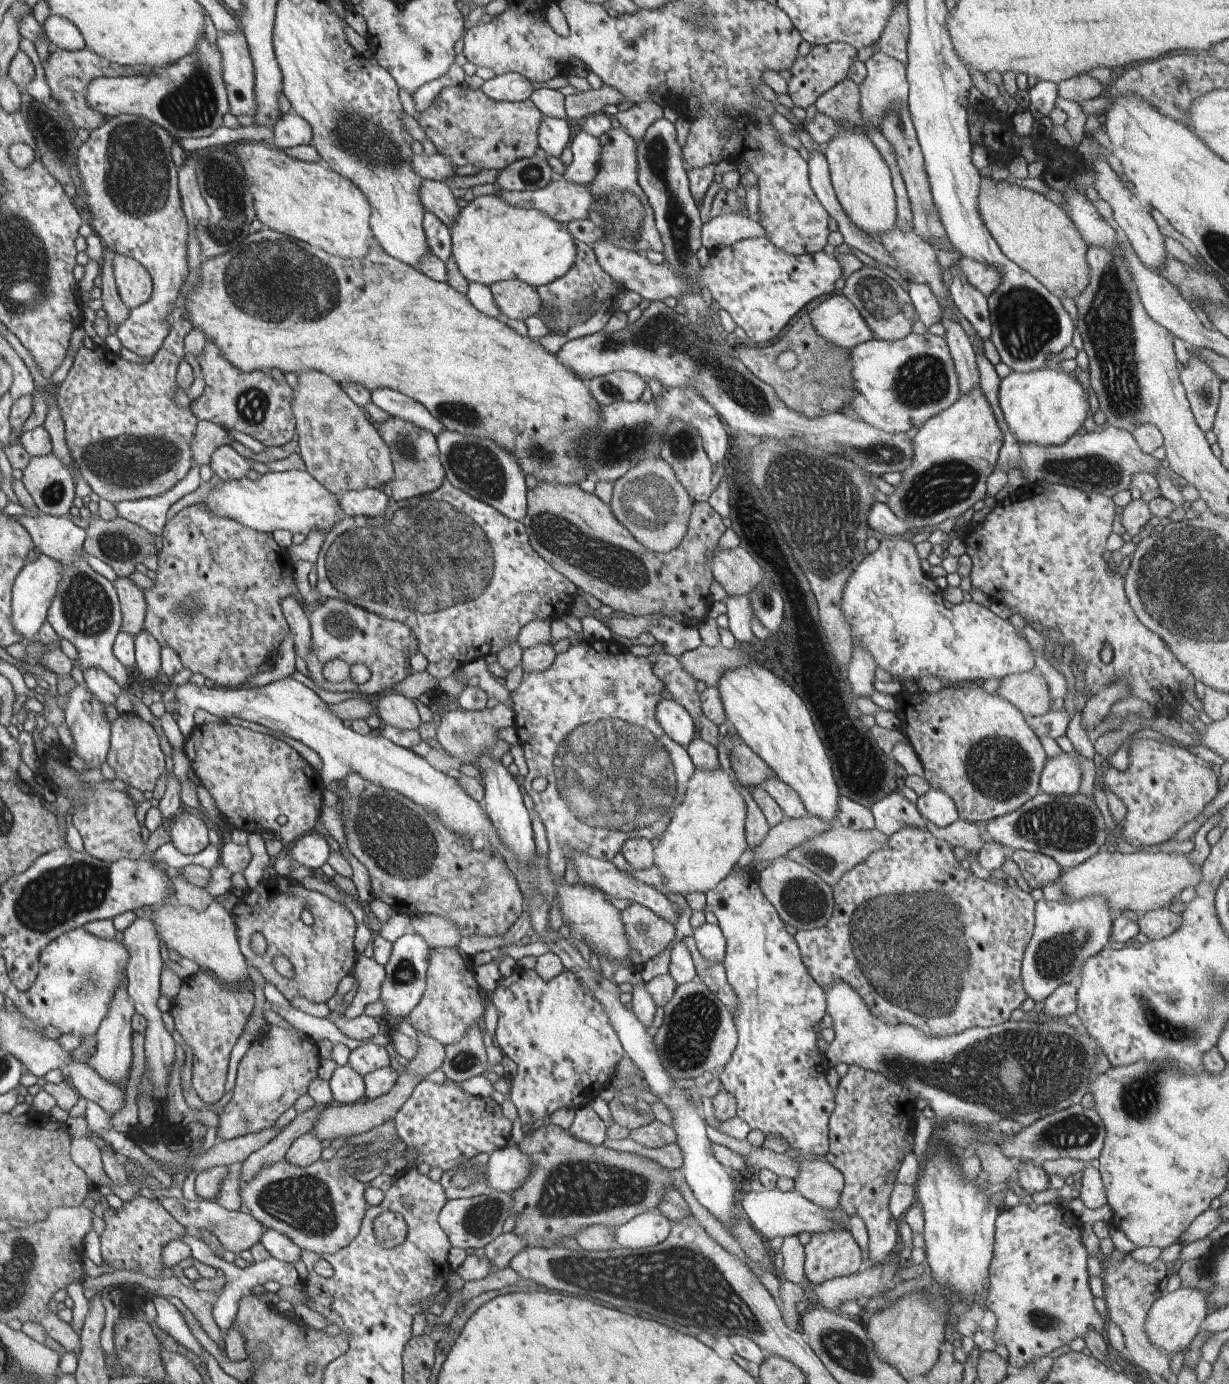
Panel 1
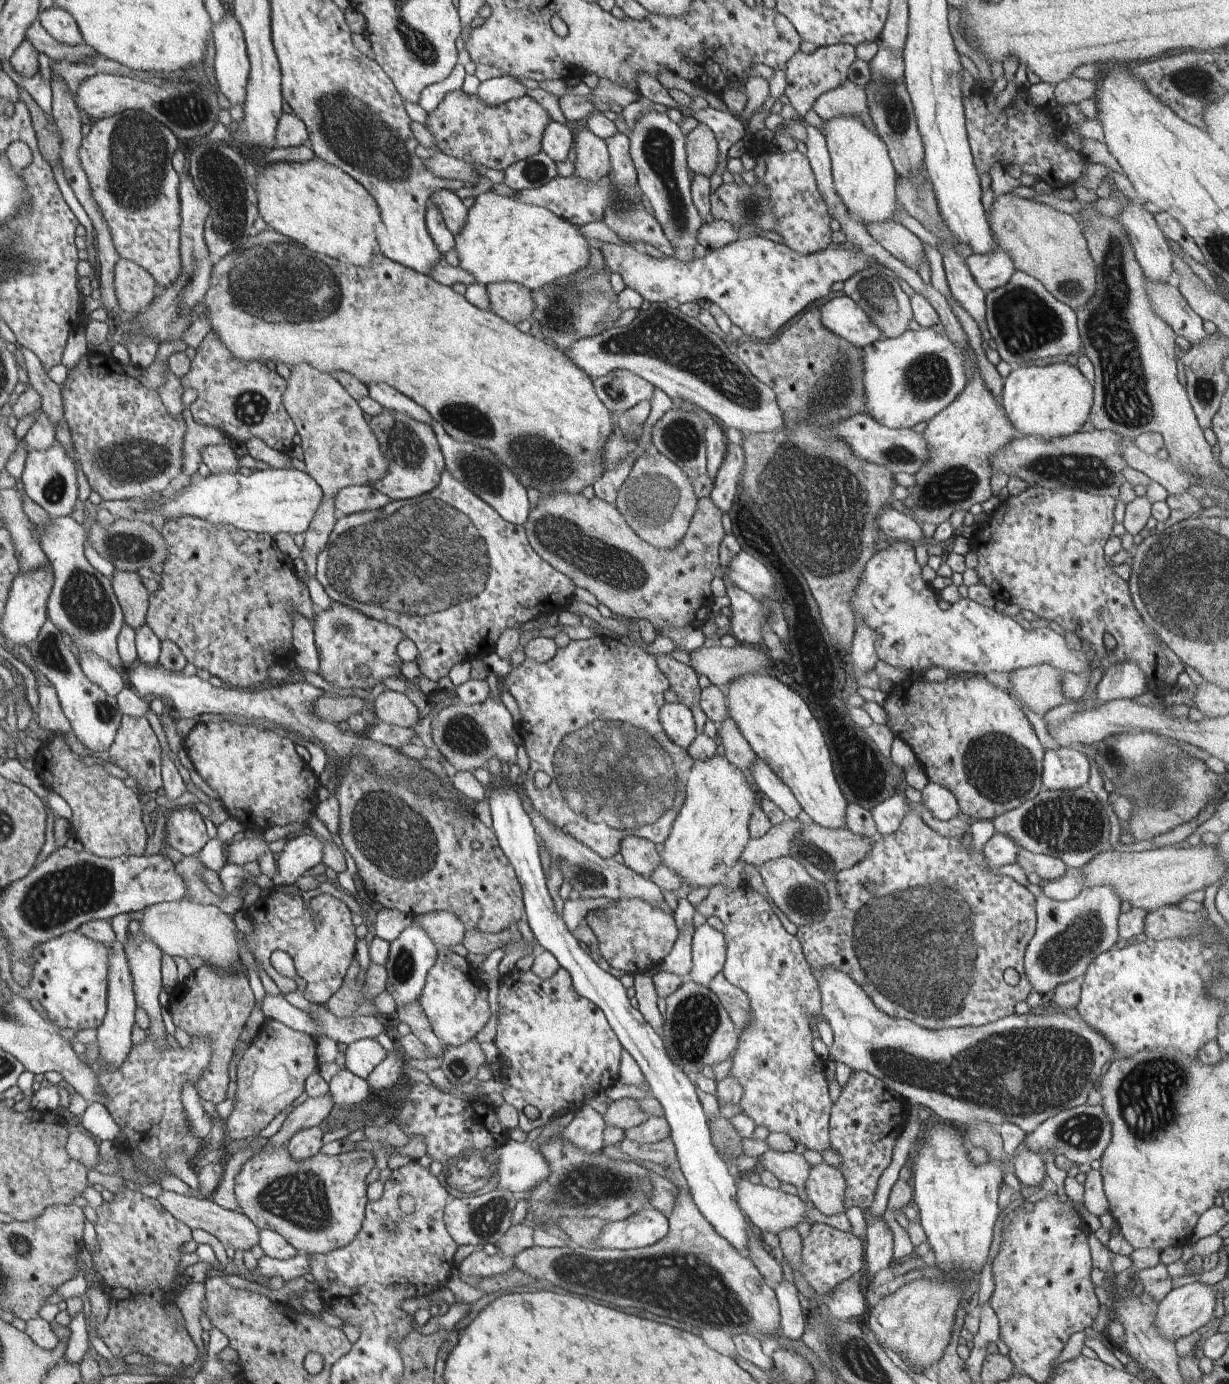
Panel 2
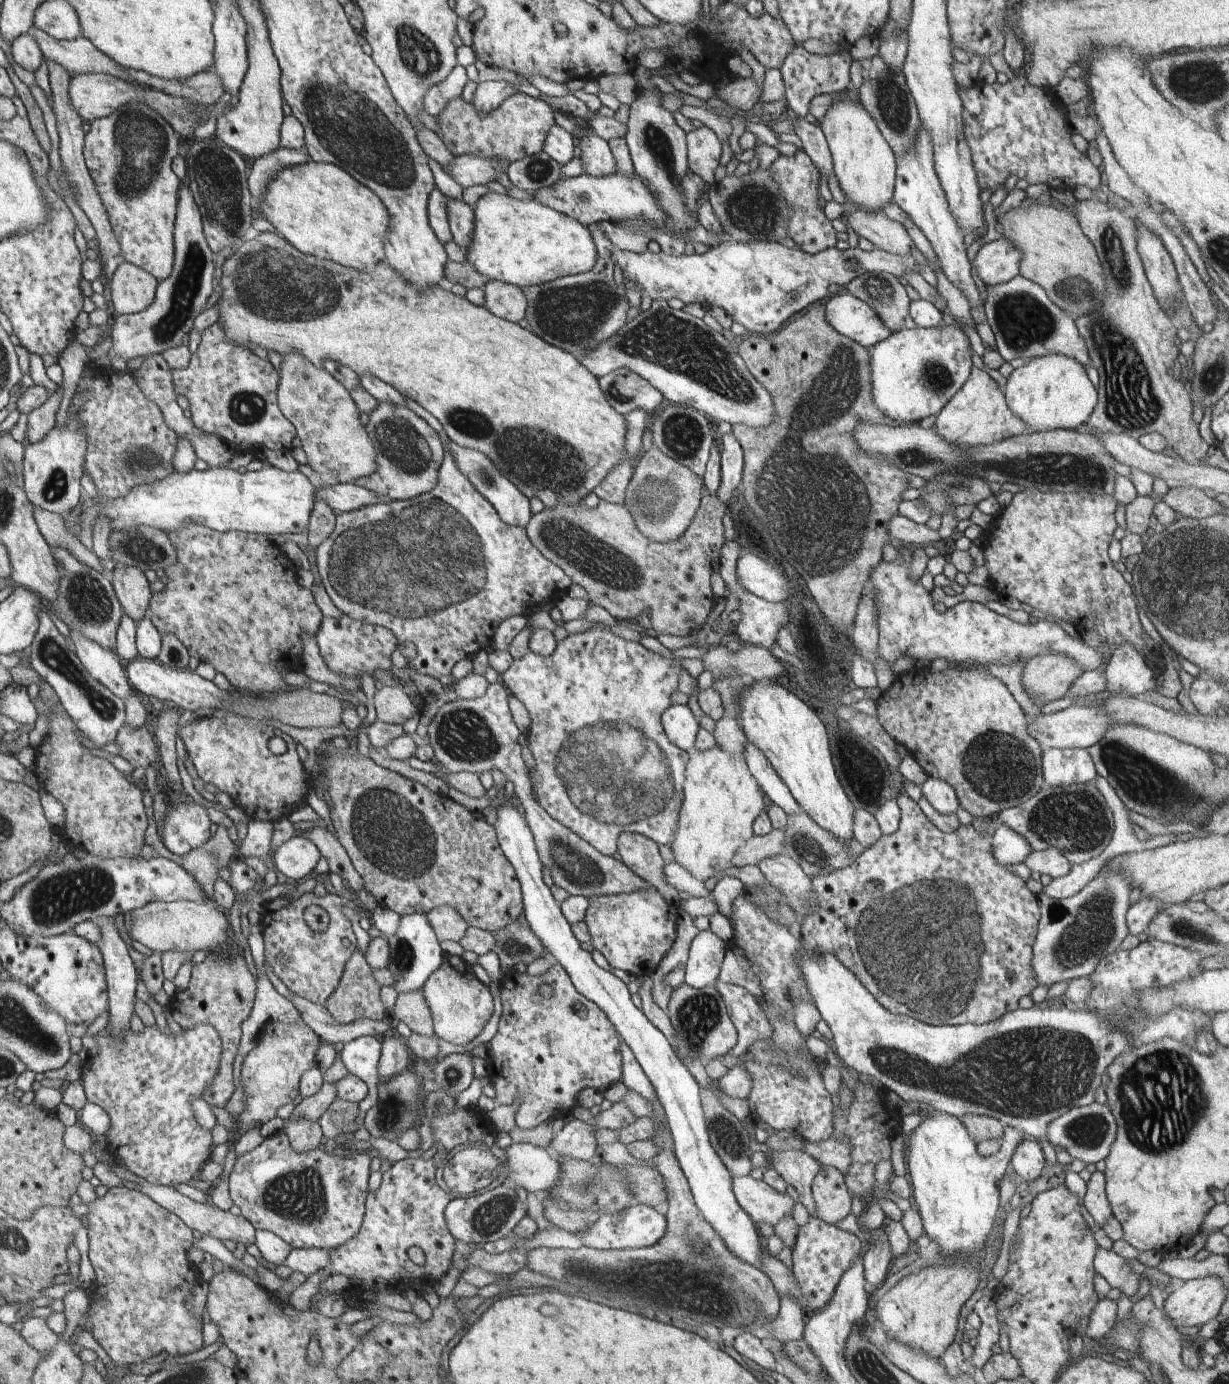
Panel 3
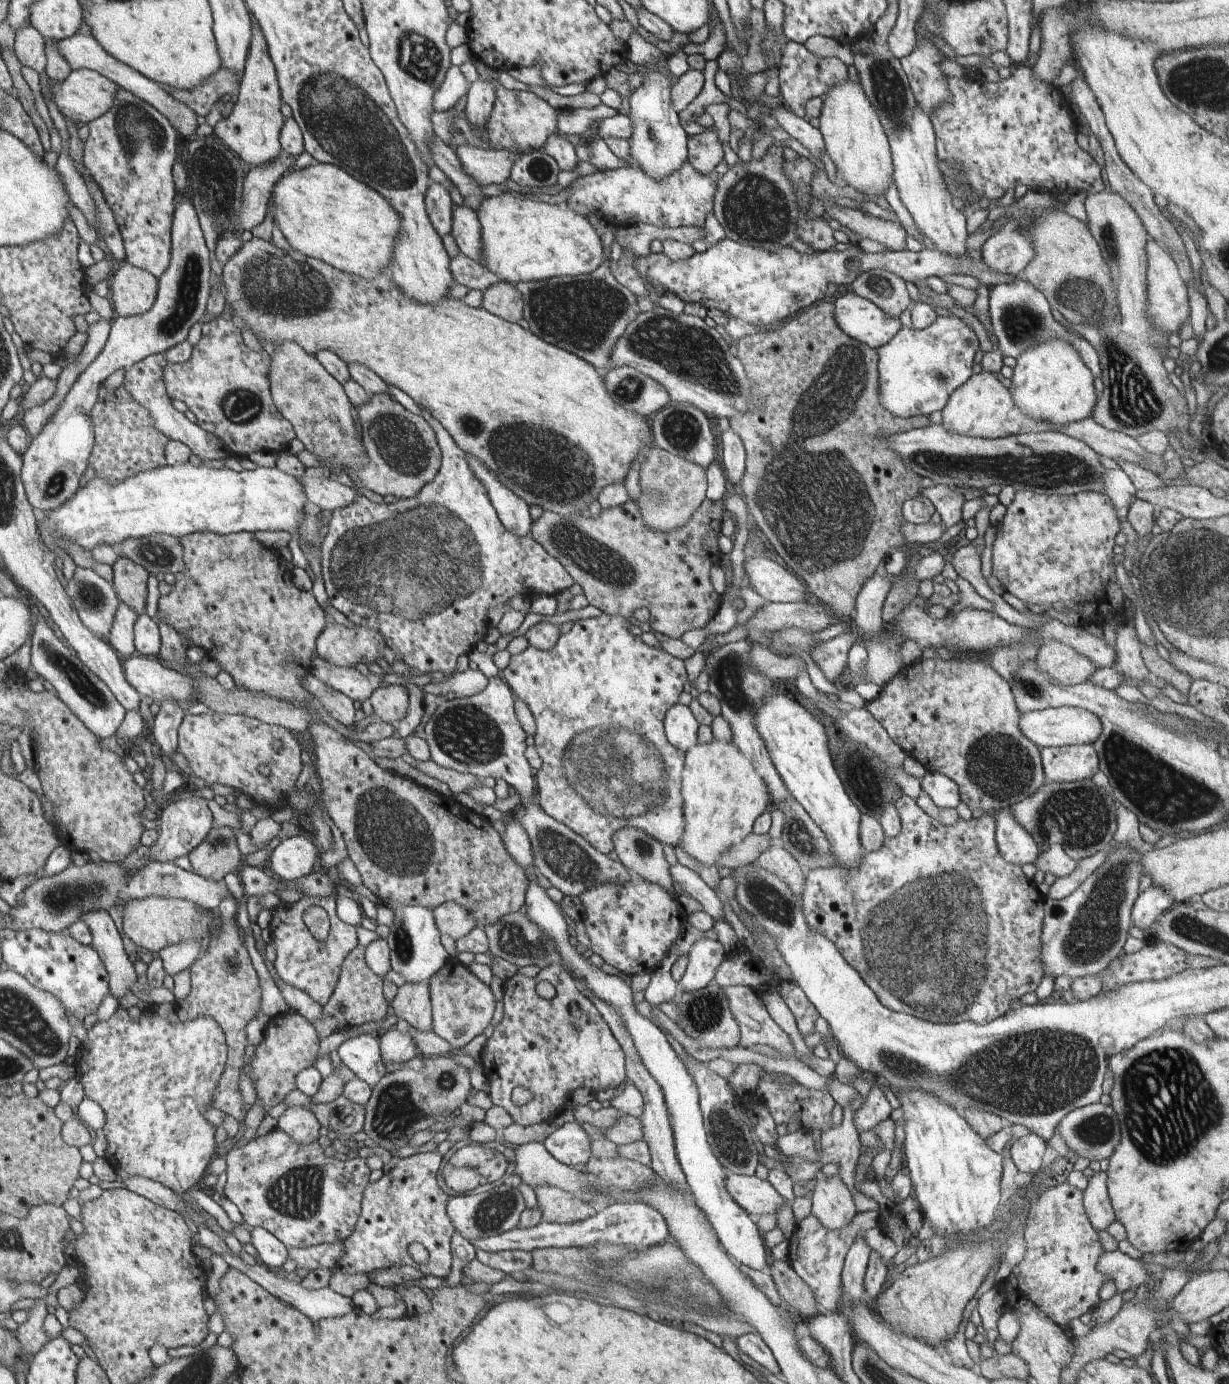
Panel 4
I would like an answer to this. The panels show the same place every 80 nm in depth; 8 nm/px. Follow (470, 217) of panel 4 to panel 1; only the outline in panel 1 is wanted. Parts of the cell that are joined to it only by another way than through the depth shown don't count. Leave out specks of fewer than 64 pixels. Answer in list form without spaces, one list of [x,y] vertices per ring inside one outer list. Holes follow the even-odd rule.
[[[424,179],[420,186],[420,197],[426,211],[434,213],[447,226],[453,225],[462,202],[452,195],[451,188],[444,180]]]

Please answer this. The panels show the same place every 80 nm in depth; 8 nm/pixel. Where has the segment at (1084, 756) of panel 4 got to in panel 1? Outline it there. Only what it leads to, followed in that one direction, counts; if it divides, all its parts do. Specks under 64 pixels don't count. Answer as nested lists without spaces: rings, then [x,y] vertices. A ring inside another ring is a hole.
[[[1063,752],[1056,758],[1047,759],[1039,780],[1040,792],[1072,796],[1078,793],[1080,780],[1082,774],[1076,758]]]

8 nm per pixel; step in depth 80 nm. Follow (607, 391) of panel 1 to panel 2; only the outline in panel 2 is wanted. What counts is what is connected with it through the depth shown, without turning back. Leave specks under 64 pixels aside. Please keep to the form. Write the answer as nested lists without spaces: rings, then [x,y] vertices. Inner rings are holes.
[[[618,369],[610,372],[605,377],[593,379],[593,387],[599,399],[606,405],[606,408],[615,415],[618,415],[632,408],[638,402],[642,402],[642,400],[647,399],[651,402],[654,386],[633,372],[627,371],[626,369]]]

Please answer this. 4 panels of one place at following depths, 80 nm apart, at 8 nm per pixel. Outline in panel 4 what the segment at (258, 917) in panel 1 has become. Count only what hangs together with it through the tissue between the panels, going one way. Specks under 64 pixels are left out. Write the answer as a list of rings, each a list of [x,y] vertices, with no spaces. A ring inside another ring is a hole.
[[[307,894],[295,903],[281,902],[279,908],[272,911],[273,915],[268,927],[271,932],[271,942],[276,949],[274,964],[278,976],[284,982],[306,992],[322,1007],[329,1002],[336,990],[342,963],[348,958],[350,951],[356,948],[356,927],[348,926],[348,923],[336,914],[336,903],[336,895],[320,898]],[[312,904],[322,906],[328,913],[331,927],[326,941],[312,937],[302,919],[302,914]]]

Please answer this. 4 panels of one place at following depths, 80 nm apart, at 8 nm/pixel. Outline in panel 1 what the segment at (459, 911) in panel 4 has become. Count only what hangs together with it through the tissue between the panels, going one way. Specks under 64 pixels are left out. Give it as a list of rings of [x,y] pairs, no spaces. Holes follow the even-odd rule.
[[[430,913],[414,914],[411,930],[420,935],[430,948],[456,947],[461,942],[461,933],[450,919]]]

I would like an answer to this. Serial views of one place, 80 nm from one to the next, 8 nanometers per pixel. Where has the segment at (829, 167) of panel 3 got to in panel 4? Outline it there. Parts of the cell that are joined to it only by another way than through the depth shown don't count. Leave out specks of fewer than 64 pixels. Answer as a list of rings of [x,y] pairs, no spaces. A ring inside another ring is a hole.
[[[777,106],[773,111],[773,116],[780,126],[790,134],[791,138],[796,138],[800,144],[810,150],[812,156],[820,159],[826,150],[825,140],[819,128],[812,126],[810,121],[807,122],[796,116],[786,106]]]

